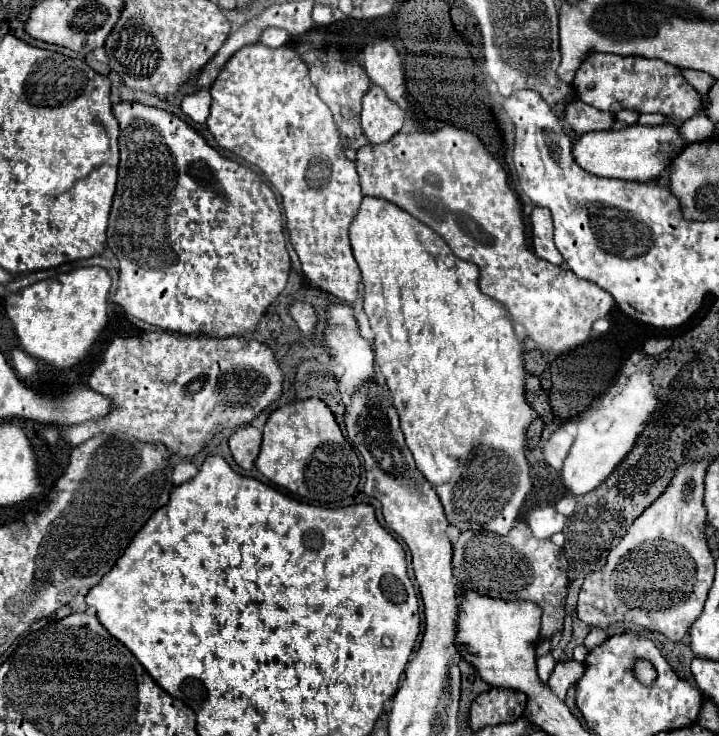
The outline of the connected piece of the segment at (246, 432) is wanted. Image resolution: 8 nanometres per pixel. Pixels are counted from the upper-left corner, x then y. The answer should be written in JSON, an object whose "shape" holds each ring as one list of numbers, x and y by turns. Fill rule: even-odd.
{"shape":[[251,425,241,427,229,439,229,449,233,453,233,459,243,469,253,467,253,463,255,463,255,459,259,455,259,447,261,447,261,431,251,427]]}

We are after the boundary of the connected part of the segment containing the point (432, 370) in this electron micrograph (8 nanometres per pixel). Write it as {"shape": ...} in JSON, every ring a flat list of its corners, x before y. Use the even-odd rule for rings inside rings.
{"shape":[[363,197,361,207,357,215,351,221,349,227,349,237,351,237,351,247,353,255,359,263,359,269,363,273,363,285,365,285,365,313,369,317,371,329,375,333,375,363,381,367,381,373,387,381,387,387,393,395,395,409,401,417,401,429,405,433,405,443,409,451,413,453,415,465,419,473,429,479,433,485,435,493,439,495,447,521,455,525,459,531,493,531,499,535,507,535,513,527,513,523,519,517,519,511,523,507,525,495,531,489,531,479,529,479,529,465,525,459,525,431,531,421,531,407,525,401,525,365,523,365,523,345,517,339,513,331,513,323,509,319,509,313,501,303,495,299,489,299,487,295,481,293,477,287,479,271,473,263,457,259,447,243,427,225,423,225,419,219,403,211,401,207,393,205,391,201,377,199,377,197]]}

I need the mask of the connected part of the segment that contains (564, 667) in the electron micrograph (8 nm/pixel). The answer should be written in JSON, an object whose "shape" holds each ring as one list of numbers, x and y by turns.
{"shape":[[563,659,557,661,551,677,549,677,549,687,553,689,553,693,559,699,565,699,567,689,577,683,583,677,583,663,575,661,575,659]]}

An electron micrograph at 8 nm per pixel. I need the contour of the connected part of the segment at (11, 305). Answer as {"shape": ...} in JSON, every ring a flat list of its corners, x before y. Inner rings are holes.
{"shape":[[79,267,79,269,71,269,67,273,57,273,55,277,49,277,43,281,37,281,33,285,21,289,19,293,7,295,5,297,5,311,7,311,7,317,11,319,11,323,15,325,15,333,21,341,21,347,29,355,43,359,49,365,55,365,57,369,65,369,65,367,73,367,73,365,81,363,87,357,93,343,99,339,101,331,105,329,109,291,111,291,111,275,107,269],[59,319,77,319,77,321,69,321,67,333,59,333]]}

